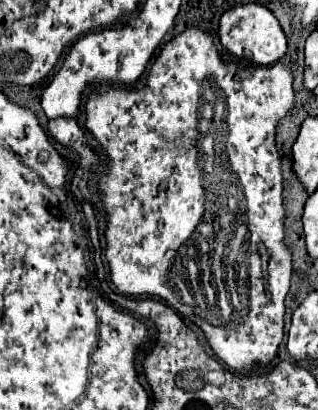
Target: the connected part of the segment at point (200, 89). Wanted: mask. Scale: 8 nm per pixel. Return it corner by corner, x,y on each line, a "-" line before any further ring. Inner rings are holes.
185,30
165,44
157,62
151,68
145,88
109,88
99,94
91,94
85,106
87,128
103,146
111,160
107,174
101,176
99,188
103,192
103,206
107,210
107,260
111,266
113,284
129,296
159,296
179,312
185,320
195,322
207,336
213,352
233,370
249,374
257,368
265,368
277,356
277,348
283,338
285,296
291,280
291,252
283,244
283,182
281,182
281,158
275,146
275,126
293,108
293,76
281,62
273,66
239,67
235,62
223,62
213,38
203,30

